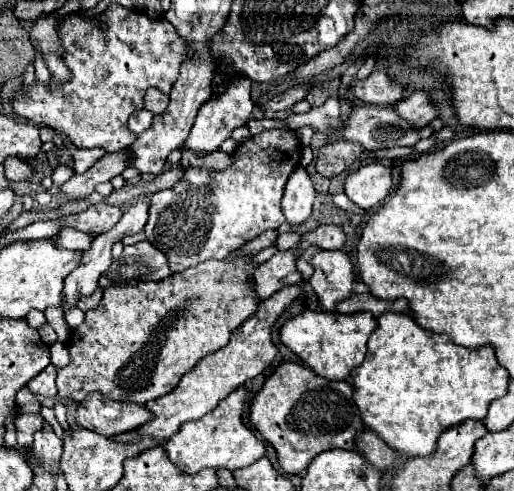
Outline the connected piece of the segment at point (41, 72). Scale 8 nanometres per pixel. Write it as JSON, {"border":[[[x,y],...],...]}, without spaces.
{"border":[[[36,54],[34,68],[36,68],[36,80],[38,80],[38,82],[42,82],[44,86],[50,86],[50,72],[48,72],[46,64],[42,62],[42,56],[40,56],[40,54]]]}

